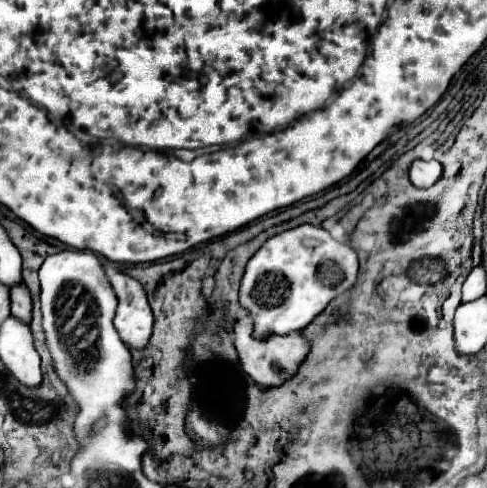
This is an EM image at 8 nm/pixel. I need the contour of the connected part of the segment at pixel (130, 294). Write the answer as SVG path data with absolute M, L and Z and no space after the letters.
M116 272L110 276L110 284L118 296L118 310L114 326L130 348L144 348L152 332L152 310L146 300L146 290L138 280L128 274Z

